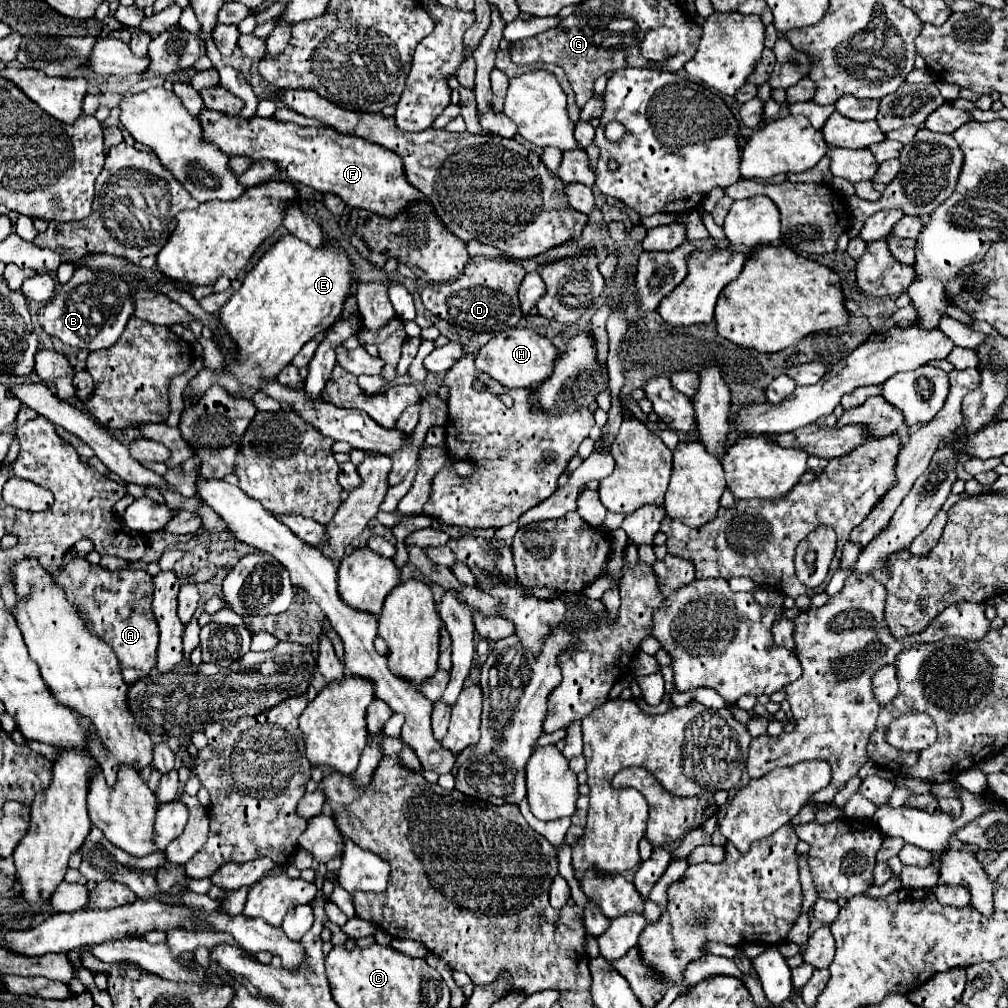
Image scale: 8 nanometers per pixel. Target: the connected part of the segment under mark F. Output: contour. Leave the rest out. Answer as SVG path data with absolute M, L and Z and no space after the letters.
M202 109L198 123L204 131L202 137L218 145L218 149L228 157L248 157L254 163L262 159L274 161L290 181L314 187L320 193L334 193L348 207L360 207L382 217L394 217L398 211L406 209L408 201L424 197L406 181L402 161L396 153L354 135L342 135L326 127L300 127L296 123L262 117L228 117L210 109Z

